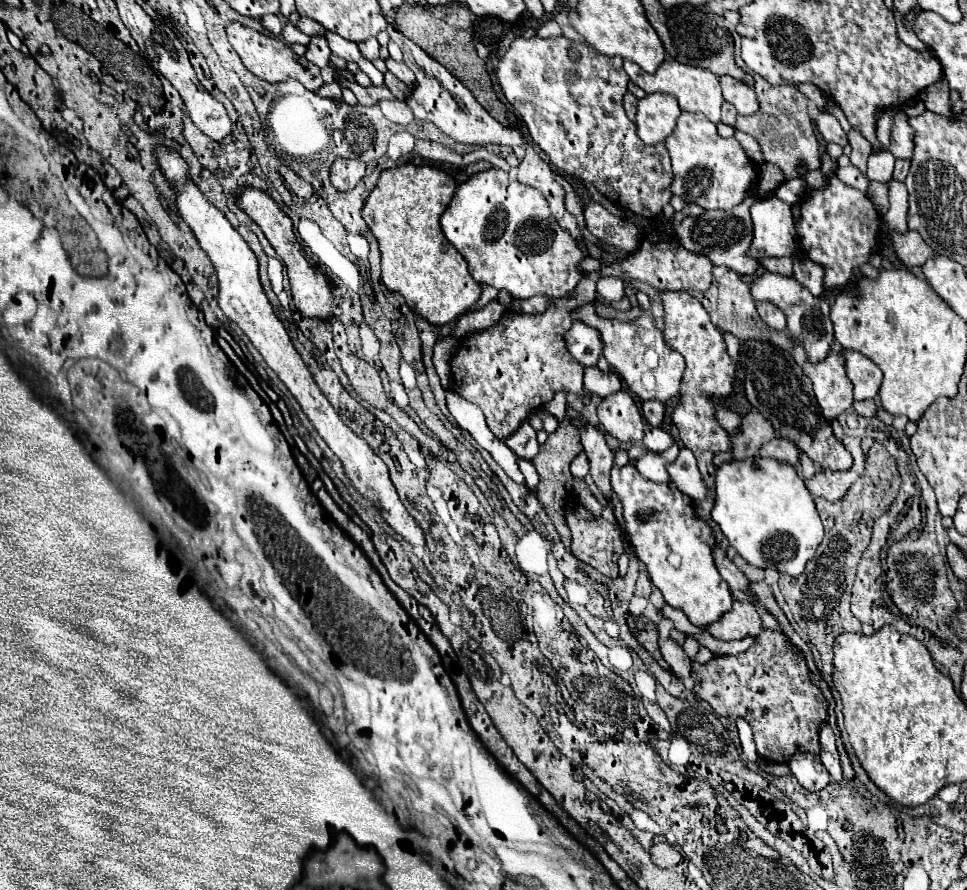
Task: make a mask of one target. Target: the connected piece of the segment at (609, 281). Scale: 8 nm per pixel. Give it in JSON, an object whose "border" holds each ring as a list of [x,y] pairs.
{"border":[[[606,276],[598,282],[598,294],[606,300],[606,302],[614,302],[614,300],[620,300],[624,296],[624,284],[620,278],[612,278],[612,276]]]}

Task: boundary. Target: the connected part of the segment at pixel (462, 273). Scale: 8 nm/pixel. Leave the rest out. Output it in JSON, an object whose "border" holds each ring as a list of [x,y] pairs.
{"border":[[[404,164],[382,172],[362,208],[362,216],[380,244],[382,282],[402,294],[410,310],[434,326],[456,320],[480,298],[480,284],[470,276],[464,256],[452,244],[440,242],[438,220],[456,188],[454,178],[434,166]]]}

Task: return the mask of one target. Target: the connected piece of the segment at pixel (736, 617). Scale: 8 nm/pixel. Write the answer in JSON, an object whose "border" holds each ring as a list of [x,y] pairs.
{"border":[[[736,600],[732,610],[706,628],[718,640],[742,640],[762,632],[762,620],[752,602]]]}

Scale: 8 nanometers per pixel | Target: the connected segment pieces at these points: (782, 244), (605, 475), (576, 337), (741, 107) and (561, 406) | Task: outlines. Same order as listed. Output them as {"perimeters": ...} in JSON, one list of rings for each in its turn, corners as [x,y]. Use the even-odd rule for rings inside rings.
{"perimeters":[[[[770,196],[758,200],[750,208],[750,214],[754,222],[754,238],[746,252],[748,258],[762,262],[764,258],[794,256],[798,240],[788,204]]],[[[582,428],[582,446],[584,452],[590,460],[590,474],[596,482],[596,486],[600,488],[600,492],[604,494],[606,500],[612,498],[612,490],[610,490],[610,470],[614,466],[614,454],[608,448],[604,436],[594,428]]],[[[576,320],[572,328],[564,334],[568,352],[582,364],[582,366],[596,366],[598,358],[604,354],[604,342],[596,328]]],[[[722,76],[720,84],[722,84],[724,100],[734,104],[738,114],[752,116],[752,114],[758,112],[758,98],[756,98],[752,86],[744,84],[744,82],[738,82],[738,80],[730,78],[730,76]]],[[[566,392],[556,394],[554,400],[544,406],[544,410],[546,410],[550,416],[554,416],[558,422],[566,420]]]]}

